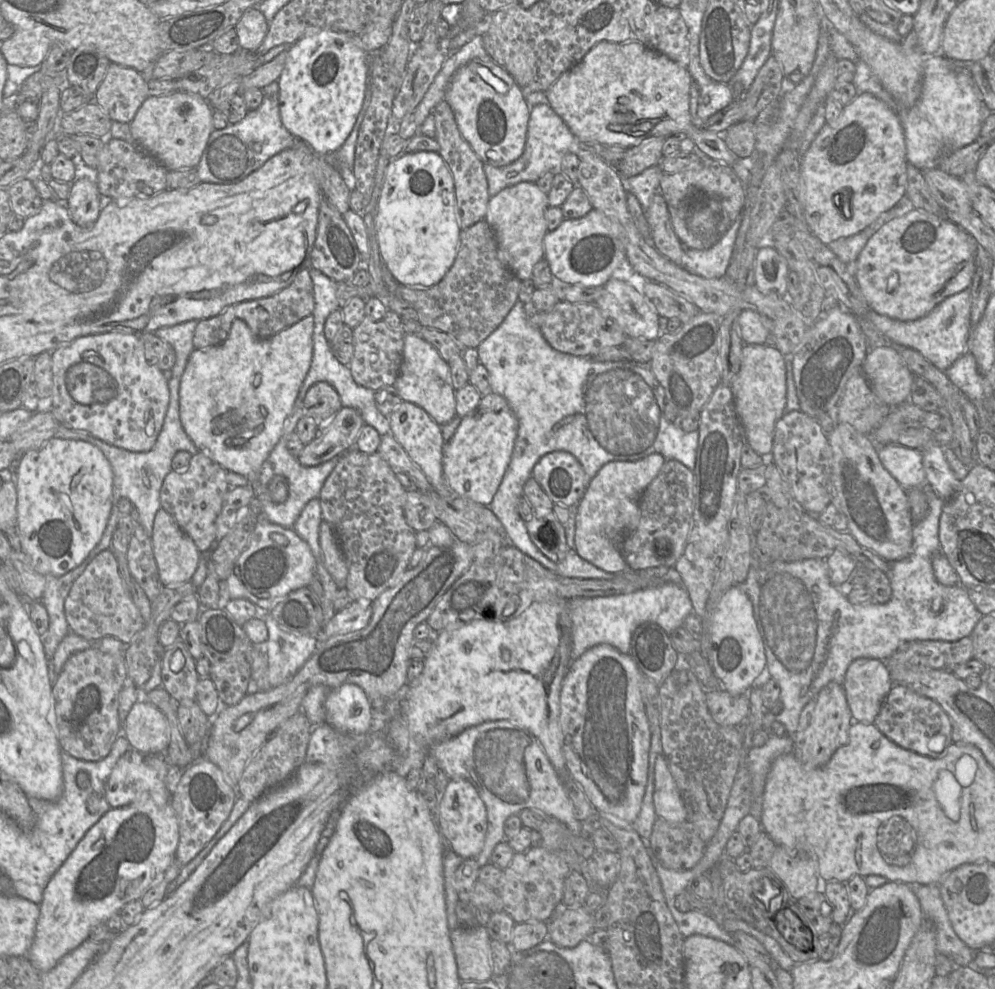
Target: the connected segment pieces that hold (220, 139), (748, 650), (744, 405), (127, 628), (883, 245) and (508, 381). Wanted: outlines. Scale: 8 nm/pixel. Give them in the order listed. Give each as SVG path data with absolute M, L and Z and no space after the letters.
M277 81L261 89L261 105L238 123L213 130L196 167L201 182L233 184L243 180L281 151L293 147L298 140L283 126L279 112L279 85Z
M740 586L729 588L714 609L711 621L712 663L722 688L732 695L747 694L767 664L753 605Z
M745 344L740 369L730 388L747 444L765 459L770 457L775 425L784 415L786 405L785 357L772 345Z
M110 549L97 554L74 581L64 602L64 612L70 631L88 640L113 636L129 644L144 626L144 619L132 600L120 575L118 561Z
M919 209L883 224L855 261L854 276L869 308L892 319L911 321L931 312L949 296L969 289L979 245L945 216Z
M518 300L505 319L477 348L479 362L488 371L491 391L506 399L518 421L517 437L510 462L489 508L505 528L511 545L539 562L552 572L578 579L604 579L605 575L617 575L597 568L581 558L575 549L568 549L561 562L547 558L531 541L525 521L518 514L518 503L523 487L532 477L535 464L542 456L553 451L572 454L586 474L586 488L605 464L612 461L636 461L652 453L661 454L666 460L677 460L694 470L699 432L685 432L664 415L664 389L647 365L630 360L600 362L562 353L553 349L539 328L531 325L525 315L524 303Z

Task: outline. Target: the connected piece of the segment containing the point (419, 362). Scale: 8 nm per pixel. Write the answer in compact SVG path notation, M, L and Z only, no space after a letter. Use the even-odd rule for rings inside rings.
M404 334L403 362L393 387L402 401L421 407L439 425L447 424L457 415L456 390L452 385L449 365L438 351L419 335Z

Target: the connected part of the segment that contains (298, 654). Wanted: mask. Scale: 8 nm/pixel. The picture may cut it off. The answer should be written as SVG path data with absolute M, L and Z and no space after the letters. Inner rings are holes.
M270 612L262 613L268 630L268 639L264 643L254 643L262 647L268 661L268 681L271 688L288 682L306 663L316 650L318 641L315 636L295 634L281 629Z

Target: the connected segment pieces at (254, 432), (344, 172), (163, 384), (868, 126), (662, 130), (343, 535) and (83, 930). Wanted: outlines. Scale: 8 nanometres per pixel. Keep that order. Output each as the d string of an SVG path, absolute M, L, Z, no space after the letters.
M313 314L304 317L269 338L256 337L243 320L235 319L231 324L227 338L222 343L208 348L194 348L189 356L181 377L179 389L179 415L182 427L199 451L206 452L226 471L243 475L247 478L249 484L257 481L262 464L279 441L284 422L293 409L300 387L309 371L313 356L313 330Z
M369 75L367 78L367 88L365 91L365 97L362 104L362 108L358 114L356 122L347 137L343 145L335 152L333 156L324 156L325 160L337 168L341 178L343 179L346 186L350 191L356 190L356 180L353 173L354 158L355 158L355 147L358 137L360 125L365 116L368 103L371 100L371 88L369 85Z
M106 332L78 337L51 352L53 387L49 409L60 425L84 430L93 437L132 452L153 448L169 405L168 381L162 370L149 361L140 336Z
M860 93L844 109L838 119L832 123L825 123L809 148L800 159L801 180L799 186L799 200L804 209L806 223L811 232L824 244L859 233L874 222L881 213L894 207L906 194L907 189L906 144L904 130L897 113L884 102L870 93Z
M601 41L591 48L591 50L579 61L577 64L572 66L568 71L566 71L546 92L548 99L548 104L555 111L555 113L560 116L566 123L570 131L576 138L578 142L589 142L594 141L606 146L620 145L623 147L632 147L639 145L644 139L651 136L687 136L691 138L696 148L703 152L709 158L723 163L726 166L732 167L737 159L739 159L733 152L731 152L726 146L724 140L719 137L718 134L702 129L695 124L693 120L690 109L690 88L692 85L692 78L688 72L687 67L684 67L677 62L671 60L668 56L652 50L643 44L632 41L626 43L614 43L609 41Z
M354 447L338 457L336 466L325 480L318 496L321 514L323 520L335 531L343 550L348 567L346 589L350 597L353 601L373 602L401 578L417 548L416 531L407 524L404 516L403 506L408 490L377 452L367 454Z
M142 794L132 803L111 808L84 835L73 852L46 885L40 903L35 936L27 958L39 973L54 968L69 952L89 939L91 930L106 921L127 903L140 898L160 883L169 865L176 859L179 824L170 802L158 804L150 794Z

